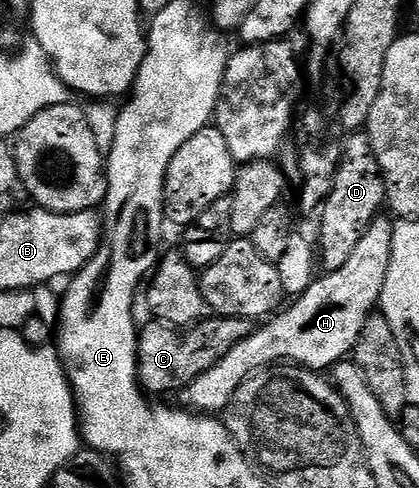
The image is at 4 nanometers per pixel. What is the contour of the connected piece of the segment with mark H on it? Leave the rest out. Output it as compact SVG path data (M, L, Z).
M387 214L377 215L376 220L366 229L366 233L362 233L362 241L358 241L358 246L354 248L354 253L350 253L346 265L342 265L337 271L321 274L298 296L293 302L296 303L293 307L285 306L275 318L261 326L265 326L261 331L260 328L253 330L251 335L235 343L214 366L203 371L197 379L184 384L179 392L179 395L181 394L179 406L192 413L223 412L228 402L235 397L236 390L244 384L245 379L281 361L321 373L327 372L338 363L345 362L351 356L352 346L358 341L358 333L362 333L362 325L366 325L366 321L377 310L380 302L380 294L386 285L386 273L390 269L395 228L396 223Z

